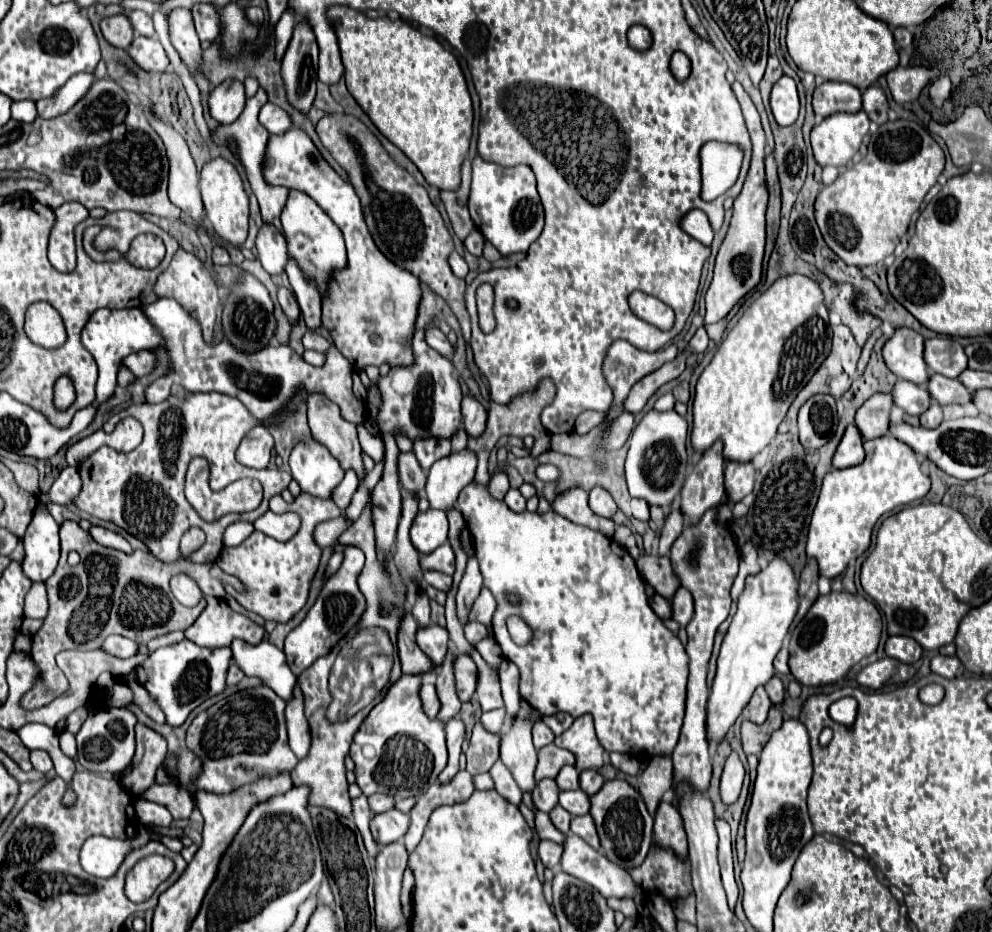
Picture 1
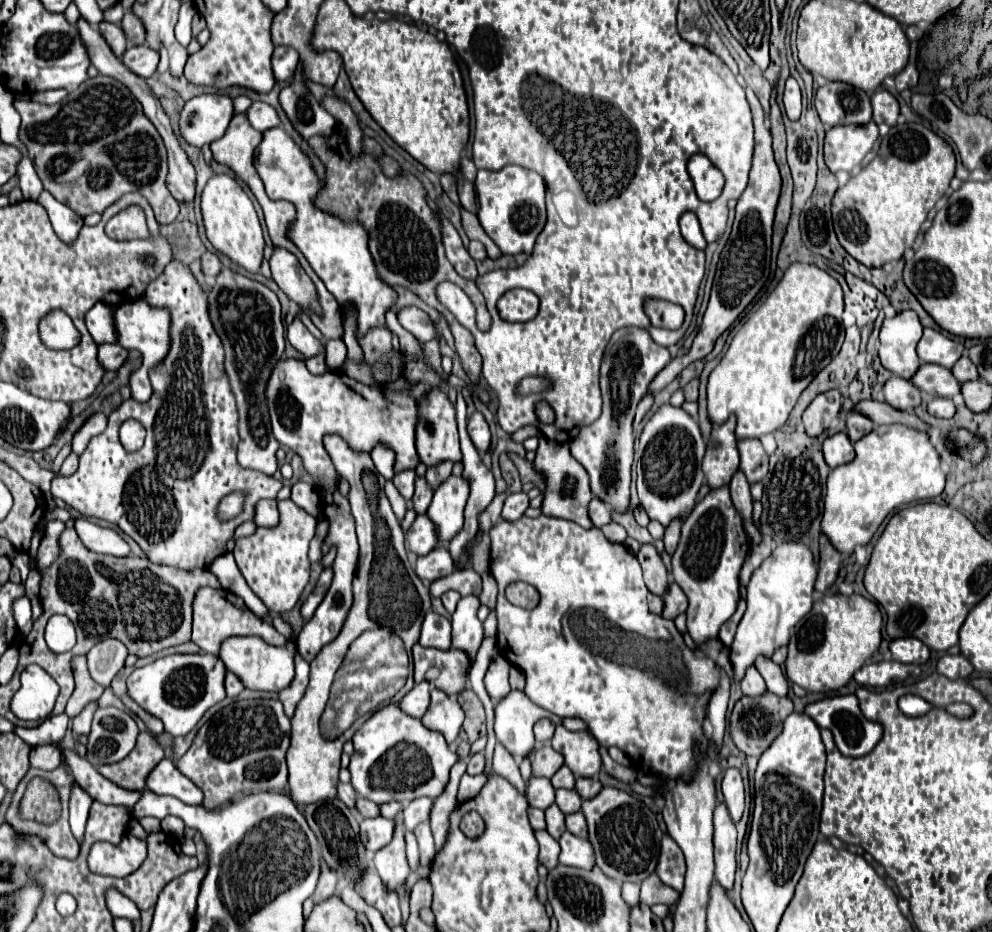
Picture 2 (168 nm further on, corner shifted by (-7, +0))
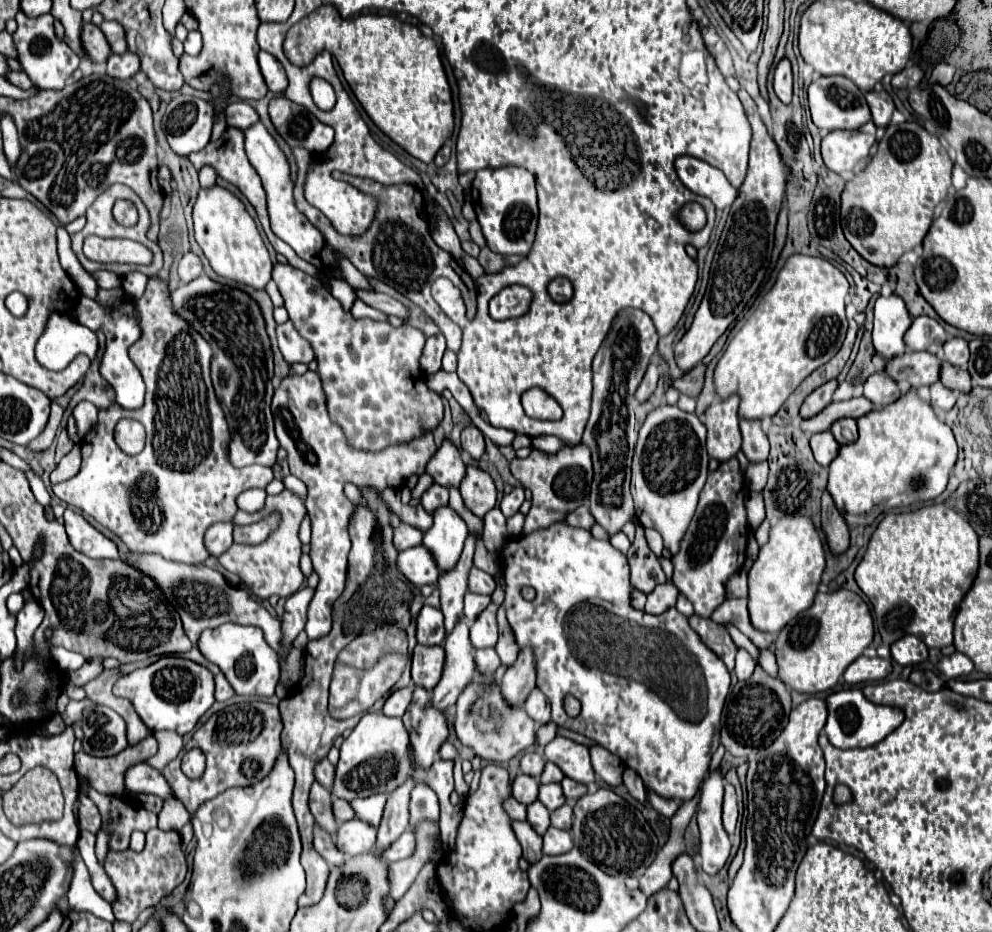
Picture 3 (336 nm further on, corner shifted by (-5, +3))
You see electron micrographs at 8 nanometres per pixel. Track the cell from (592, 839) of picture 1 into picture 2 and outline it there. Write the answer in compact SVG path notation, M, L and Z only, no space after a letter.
M582 812L568 814L568 816L566 816L566 830L572 832L574 836L586 838L586 820L584 820L584 814L582 814Z

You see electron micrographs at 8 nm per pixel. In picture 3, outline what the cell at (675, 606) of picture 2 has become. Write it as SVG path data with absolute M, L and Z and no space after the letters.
M666 581L666 583L658 585L658 587L648 595L648 601L646 601L644 611L650 613L650 615L660 615L660 613L664 613L666 609L670 609L670 607L676 605L678 595L680 595L680 591L678 591L670 581Z

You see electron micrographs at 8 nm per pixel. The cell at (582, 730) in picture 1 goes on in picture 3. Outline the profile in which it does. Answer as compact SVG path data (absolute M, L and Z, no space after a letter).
M556 735L544 749L544 757L556 763L566 777L572 777L578 783L590 785L594 781L594 769L590 765L590 751L586 745L580 745L572 739Z

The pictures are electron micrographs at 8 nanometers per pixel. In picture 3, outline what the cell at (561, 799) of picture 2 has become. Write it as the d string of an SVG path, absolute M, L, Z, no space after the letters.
M556 783L550 785L540 785L540 795L538 801L542 801L550 811L558 809L560 805L566 803L566 797L562 797L562 787Z

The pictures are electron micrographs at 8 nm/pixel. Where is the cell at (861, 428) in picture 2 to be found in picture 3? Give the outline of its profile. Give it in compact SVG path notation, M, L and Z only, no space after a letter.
M838 419L838 421L832 425L832 433L834 433L834 437L836 437L836 441L838 441L840 445L852 443L852 441L856 441L856 437L858 437L856 421L854 421L854 419Z

